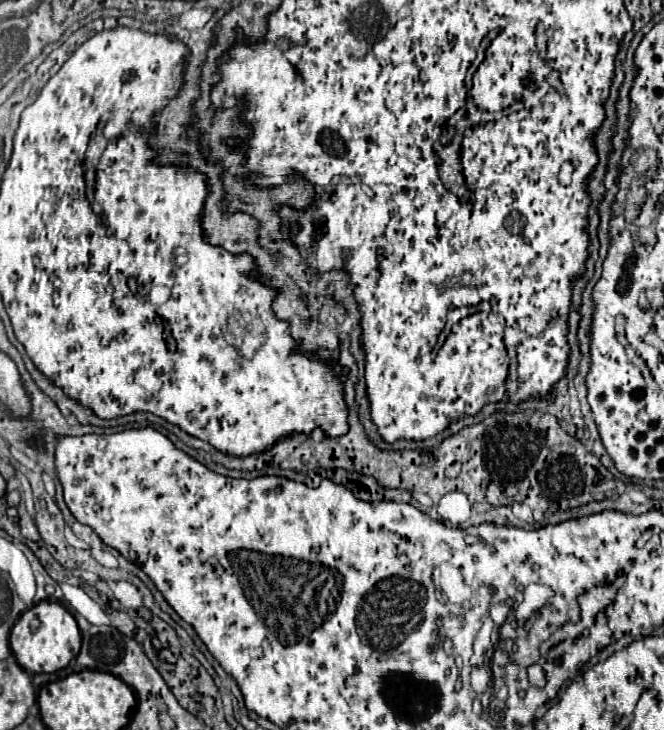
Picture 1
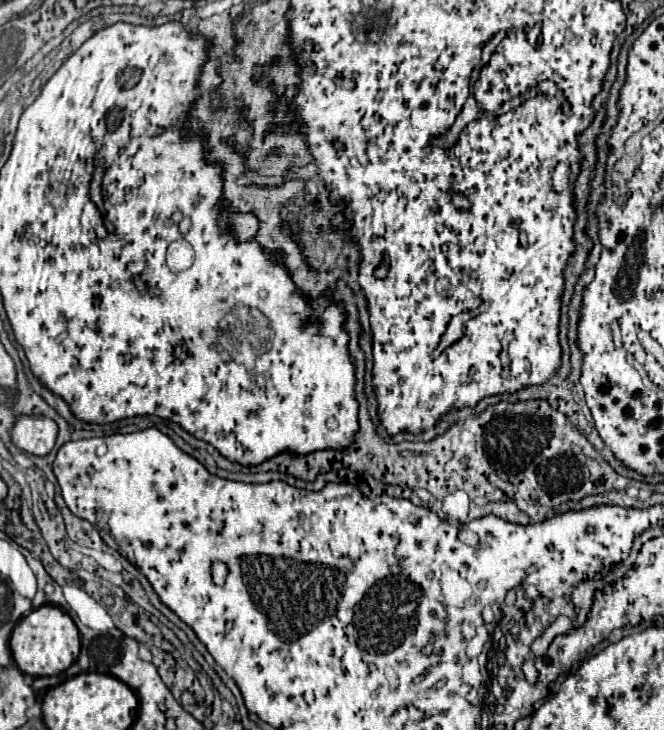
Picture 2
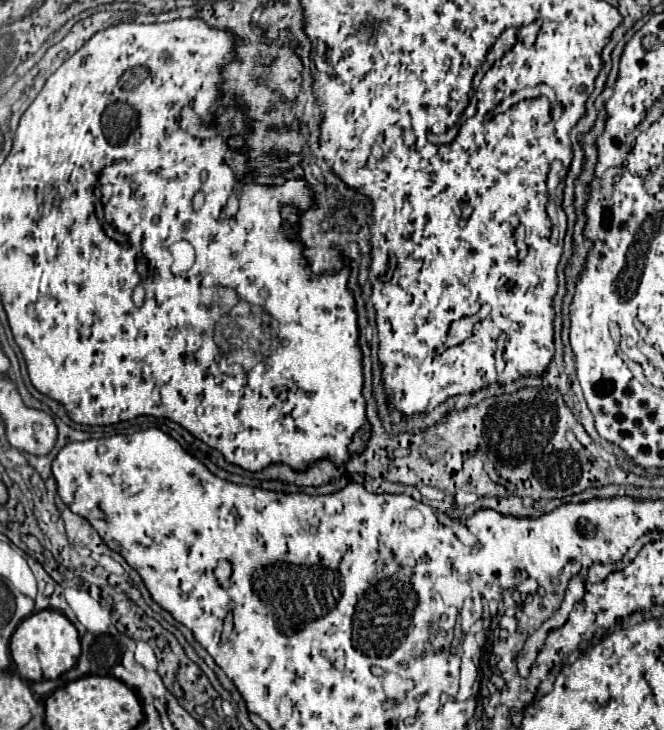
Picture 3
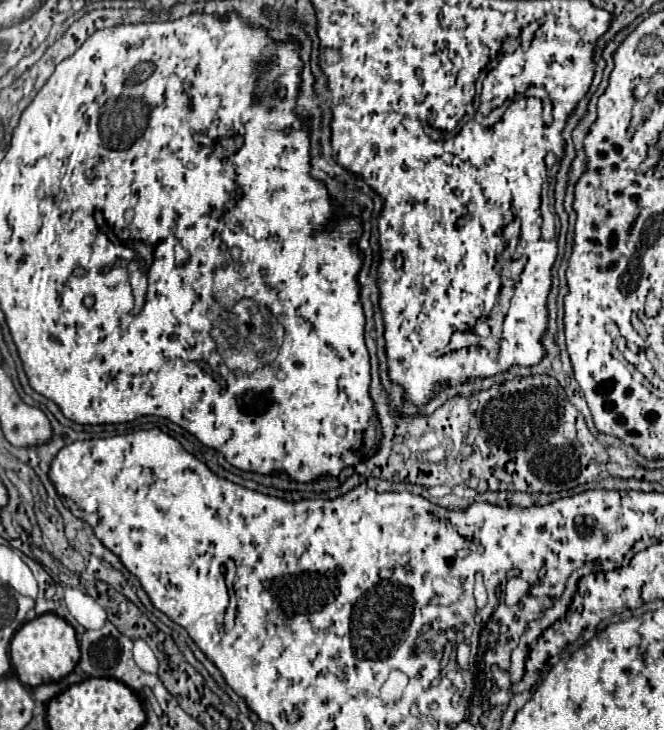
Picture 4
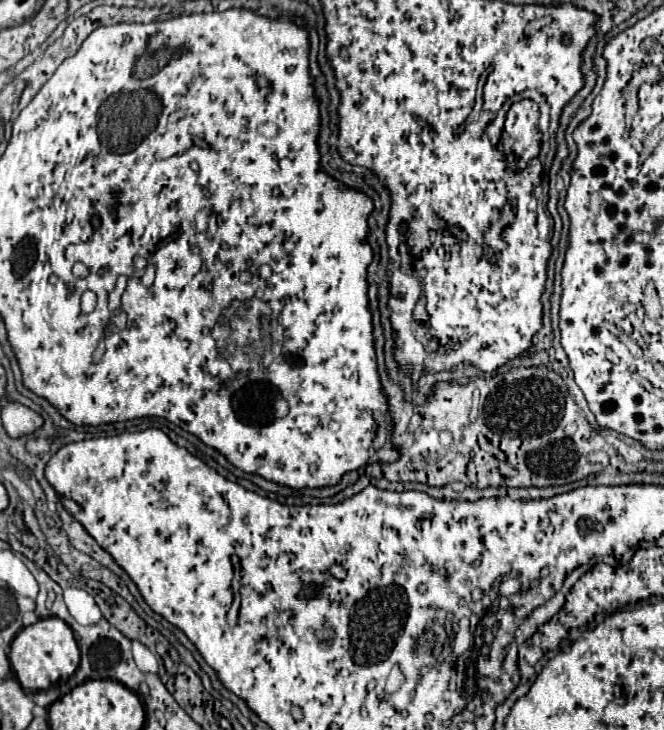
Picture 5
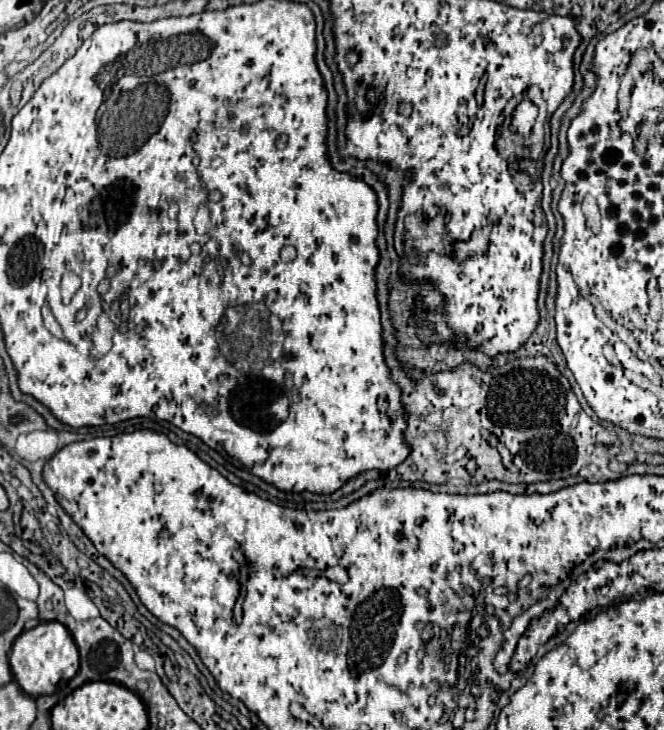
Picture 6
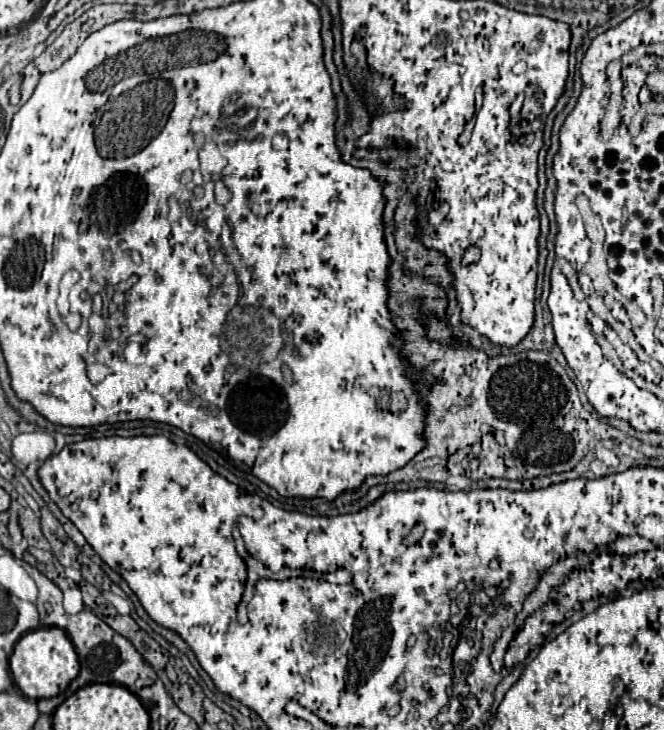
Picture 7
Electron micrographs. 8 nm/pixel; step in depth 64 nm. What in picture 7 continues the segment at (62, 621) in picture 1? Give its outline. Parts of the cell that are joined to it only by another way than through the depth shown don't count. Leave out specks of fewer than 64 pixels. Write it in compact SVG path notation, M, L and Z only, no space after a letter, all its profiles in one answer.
M42 626L32 632L26 632L18 642L10 656L10 670L16 686L22 690L24 696L32 700L52 698L66 690L72 678L78 676L80 664L74 644L70 642L68 634L56 626Z

